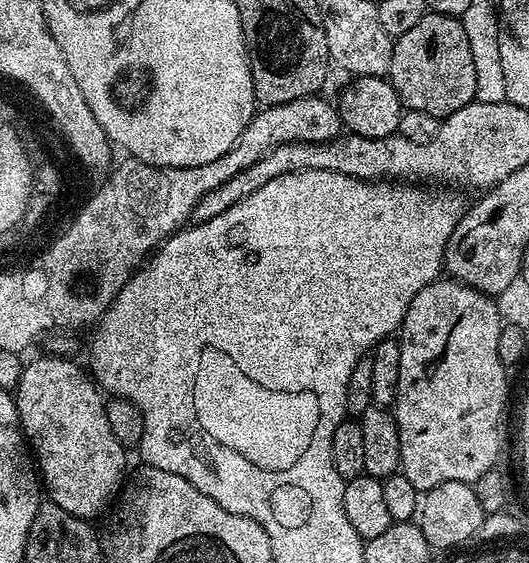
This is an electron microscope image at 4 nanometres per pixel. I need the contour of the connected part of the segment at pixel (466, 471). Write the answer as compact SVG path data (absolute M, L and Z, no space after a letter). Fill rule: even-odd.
M439 278L434 283L424 286L424 290L420 290L420 294L412 298L412 306L408 306L400 329L400 378L398 393L392 405L392 413L399 430L400 472L408 478L408 482L412 482L412 486L422 490L435 488L444 482L464 482L473 485L482 474L499 463L498 455L506 444L506 403L510 400L510 388L506 385L508 368L500 358L500 334L503 327L504 319L497 303L482 292L477 292L475 288L469 288L467 284L460 284L456 280Z

